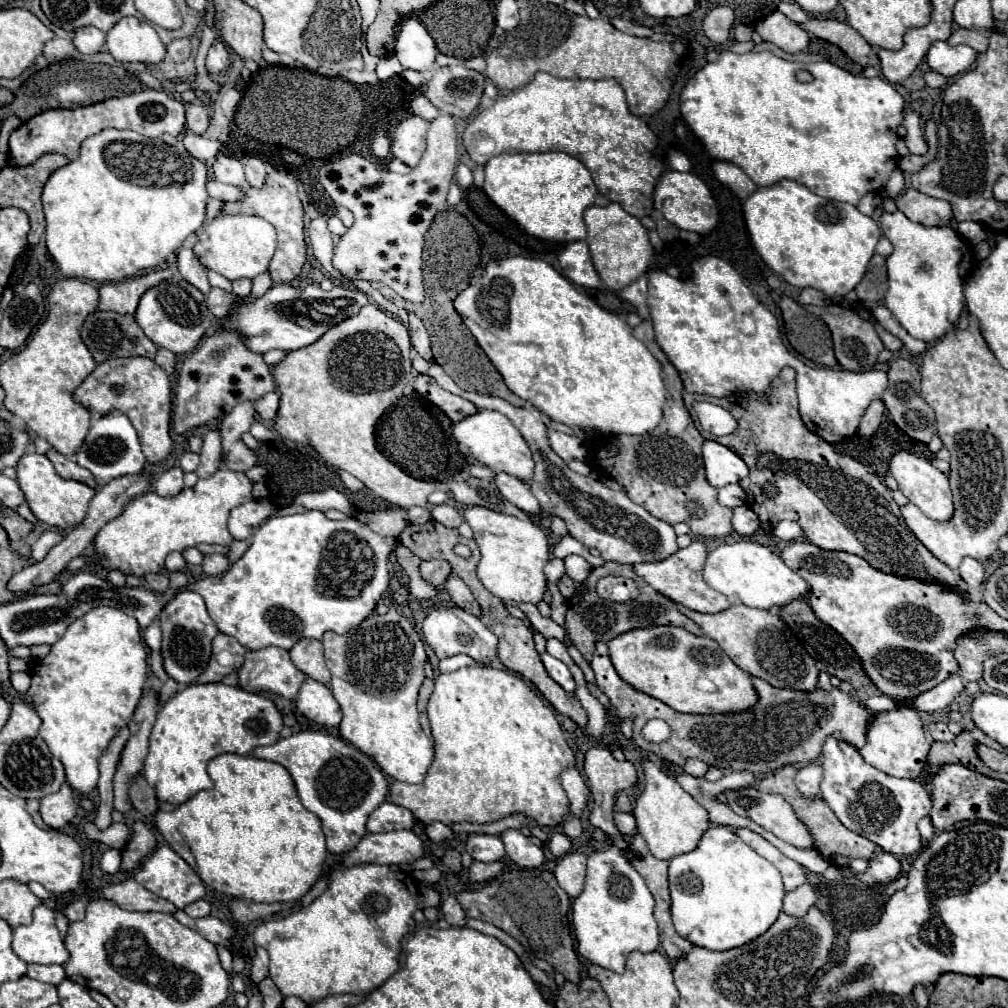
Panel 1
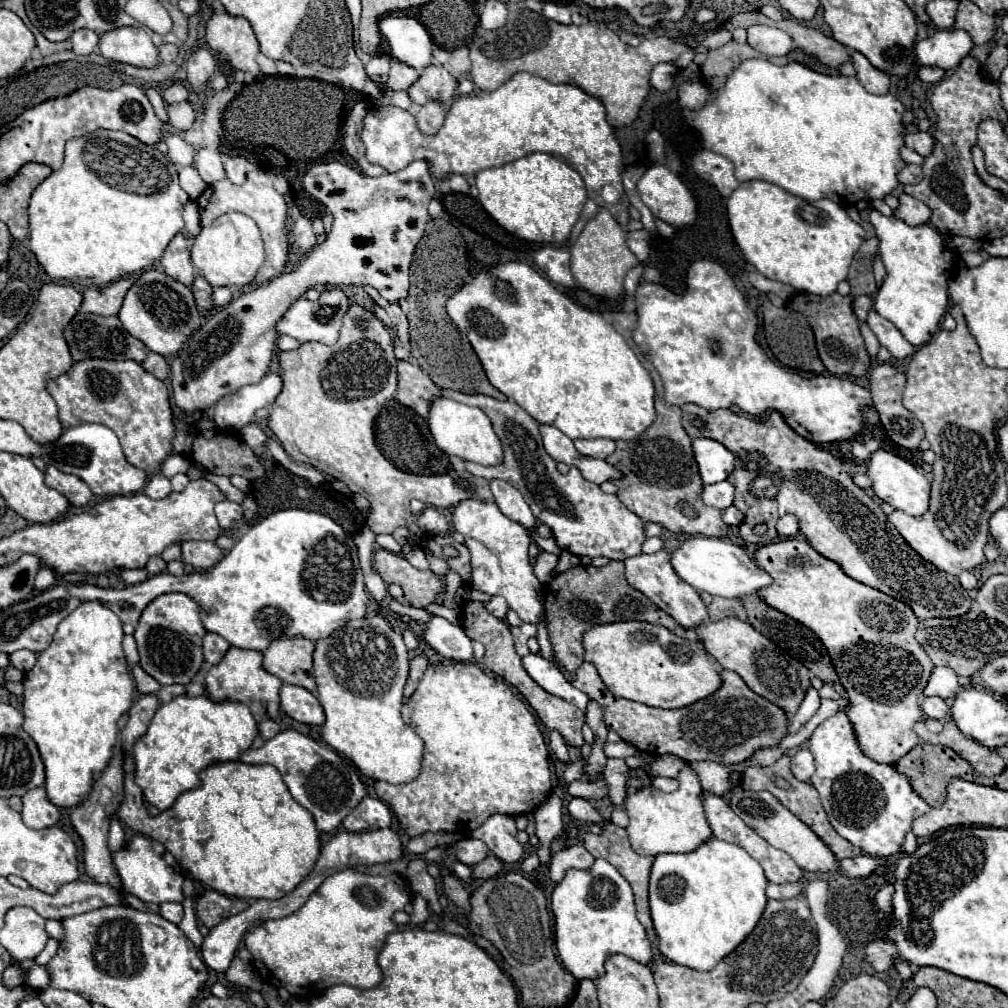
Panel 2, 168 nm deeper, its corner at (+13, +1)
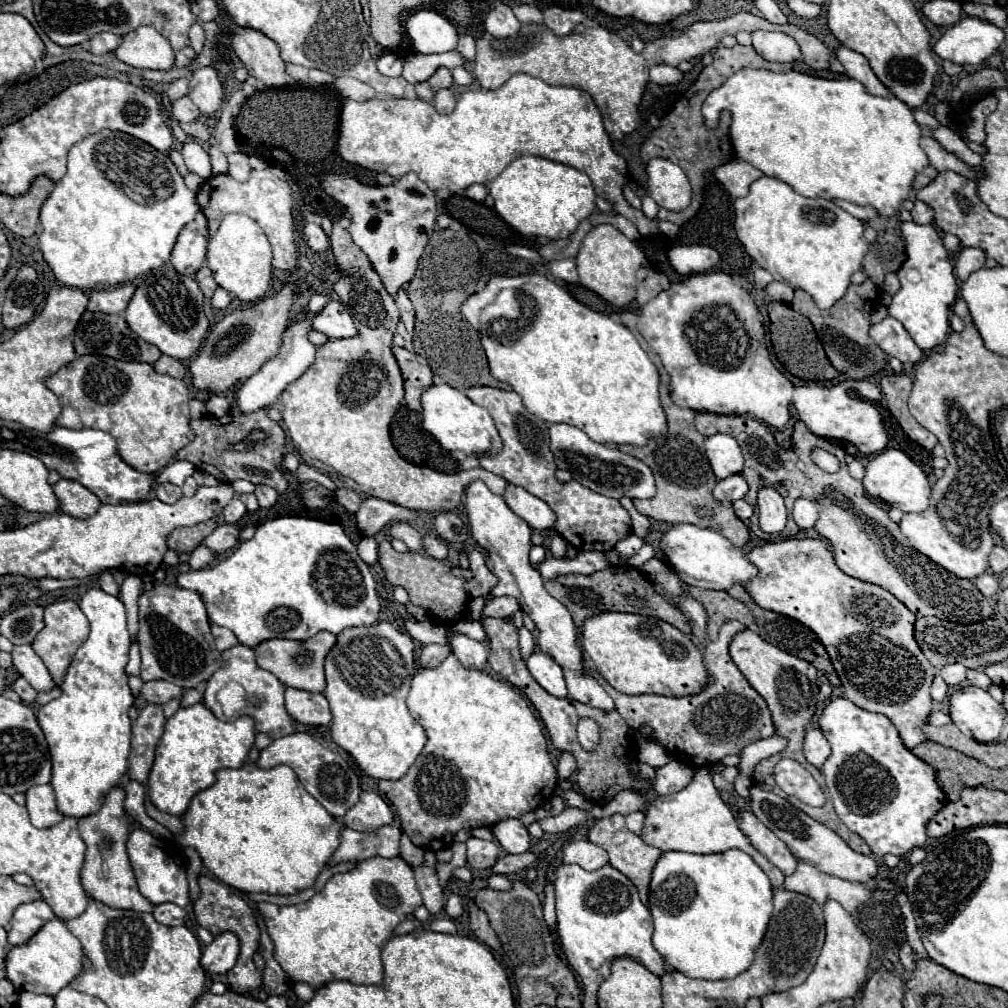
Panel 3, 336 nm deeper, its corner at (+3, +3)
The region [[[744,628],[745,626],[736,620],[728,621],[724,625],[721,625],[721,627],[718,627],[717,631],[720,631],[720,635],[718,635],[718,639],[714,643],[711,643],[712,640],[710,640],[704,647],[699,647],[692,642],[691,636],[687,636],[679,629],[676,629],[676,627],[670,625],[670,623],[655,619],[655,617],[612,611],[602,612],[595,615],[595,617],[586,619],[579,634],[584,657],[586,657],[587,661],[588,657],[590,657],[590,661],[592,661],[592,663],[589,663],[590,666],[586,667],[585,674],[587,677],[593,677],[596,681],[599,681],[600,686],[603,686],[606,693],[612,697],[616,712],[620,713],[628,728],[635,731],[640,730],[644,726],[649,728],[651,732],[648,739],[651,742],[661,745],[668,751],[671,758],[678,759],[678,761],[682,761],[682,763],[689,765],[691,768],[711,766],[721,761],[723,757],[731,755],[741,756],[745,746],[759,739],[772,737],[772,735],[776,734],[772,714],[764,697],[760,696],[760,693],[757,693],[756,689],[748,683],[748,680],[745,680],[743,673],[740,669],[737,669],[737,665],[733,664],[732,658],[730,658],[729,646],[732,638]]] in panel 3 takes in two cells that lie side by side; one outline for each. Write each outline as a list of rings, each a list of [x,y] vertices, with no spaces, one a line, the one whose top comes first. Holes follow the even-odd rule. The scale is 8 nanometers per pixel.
[[[602,612],[584,621],[579,639],[584,657],[592,661],[590,667],[599,671],[619,693],[687,697],[709,685],[702,647],[693,643],[691,636],[655,617]]]
[[[733,620],[718,627],[718,639],[708,641],[702,647],[704,664],[709,671],[709,685],[700,693],[687,697],[665,697],[663,695],[626,695],[619,693],[593,667],[586,667],[587,677],[593,677],[600,682],[606,693],[612,697],[616,712],[620,713],[623,721],[631,730],[638,731],[647,727],[650,732],[649,740],[661,745],[668,751],[671,758],[682,761],[691,768],[711,766],[723,757],[741,756],[745,746],[776,734],[770,708],[764,697],[760,696],[745,680],[743,673],[733,664],[729,654],[732,638],[745,626]]]

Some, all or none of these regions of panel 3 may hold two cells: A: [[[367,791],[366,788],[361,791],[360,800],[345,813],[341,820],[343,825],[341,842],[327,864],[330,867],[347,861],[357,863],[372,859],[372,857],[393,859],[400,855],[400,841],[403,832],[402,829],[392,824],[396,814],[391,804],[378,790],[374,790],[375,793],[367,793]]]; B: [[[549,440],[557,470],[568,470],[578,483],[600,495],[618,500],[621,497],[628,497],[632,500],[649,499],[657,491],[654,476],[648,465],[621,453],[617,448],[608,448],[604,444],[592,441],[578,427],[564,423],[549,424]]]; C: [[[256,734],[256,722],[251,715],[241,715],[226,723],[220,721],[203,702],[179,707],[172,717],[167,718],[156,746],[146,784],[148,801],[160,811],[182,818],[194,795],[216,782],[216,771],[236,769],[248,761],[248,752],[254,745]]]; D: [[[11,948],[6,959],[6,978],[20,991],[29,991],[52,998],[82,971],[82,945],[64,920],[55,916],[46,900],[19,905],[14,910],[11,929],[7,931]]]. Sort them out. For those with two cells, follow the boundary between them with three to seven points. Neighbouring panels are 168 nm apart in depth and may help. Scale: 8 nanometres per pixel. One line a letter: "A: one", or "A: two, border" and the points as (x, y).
A: two, border (391, 824), (383, 824), (374, 830), (367, 831), (343, 827)
B: one
C: one
D: two, border (55, 916), (48, 920), (26, 942), (11, 946)

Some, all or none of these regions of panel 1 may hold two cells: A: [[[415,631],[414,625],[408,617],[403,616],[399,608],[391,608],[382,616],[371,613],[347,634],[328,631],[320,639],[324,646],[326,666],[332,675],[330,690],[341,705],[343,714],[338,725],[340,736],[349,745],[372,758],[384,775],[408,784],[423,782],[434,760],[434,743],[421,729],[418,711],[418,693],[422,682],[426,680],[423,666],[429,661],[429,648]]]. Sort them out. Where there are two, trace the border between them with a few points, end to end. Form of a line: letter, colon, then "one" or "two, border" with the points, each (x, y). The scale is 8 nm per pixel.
A: one

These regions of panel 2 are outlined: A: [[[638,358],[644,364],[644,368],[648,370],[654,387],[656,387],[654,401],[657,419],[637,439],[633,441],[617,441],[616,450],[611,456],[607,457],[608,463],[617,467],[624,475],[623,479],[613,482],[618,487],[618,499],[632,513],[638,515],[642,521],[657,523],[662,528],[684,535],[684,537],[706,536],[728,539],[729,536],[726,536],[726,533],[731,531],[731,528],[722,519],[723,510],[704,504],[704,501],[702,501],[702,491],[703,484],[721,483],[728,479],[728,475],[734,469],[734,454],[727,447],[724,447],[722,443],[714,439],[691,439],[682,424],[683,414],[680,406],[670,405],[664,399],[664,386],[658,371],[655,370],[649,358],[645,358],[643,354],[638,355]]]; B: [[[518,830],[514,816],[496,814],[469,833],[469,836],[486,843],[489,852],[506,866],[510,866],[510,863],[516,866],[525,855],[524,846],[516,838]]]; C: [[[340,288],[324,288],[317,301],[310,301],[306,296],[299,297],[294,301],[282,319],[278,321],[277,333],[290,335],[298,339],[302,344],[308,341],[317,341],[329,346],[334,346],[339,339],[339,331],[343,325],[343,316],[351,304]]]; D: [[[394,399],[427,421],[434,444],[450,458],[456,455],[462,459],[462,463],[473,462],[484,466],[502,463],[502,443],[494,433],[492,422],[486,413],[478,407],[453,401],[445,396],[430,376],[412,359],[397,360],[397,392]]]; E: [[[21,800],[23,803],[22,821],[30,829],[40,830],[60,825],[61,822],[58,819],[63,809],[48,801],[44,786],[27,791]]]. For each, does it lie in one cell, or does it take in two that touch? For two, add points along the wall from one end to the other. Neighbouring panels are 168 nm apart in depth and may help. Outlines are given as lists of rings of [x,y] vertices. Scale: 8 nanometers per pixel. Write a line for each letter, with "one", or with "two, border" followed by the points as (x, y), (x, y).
A: two, border (691, 439), (693, 456), (703, 483)
B: one
C: one
D: two, border (443, 394), (435, 395), (429, 401), (425, 419)
E: one

